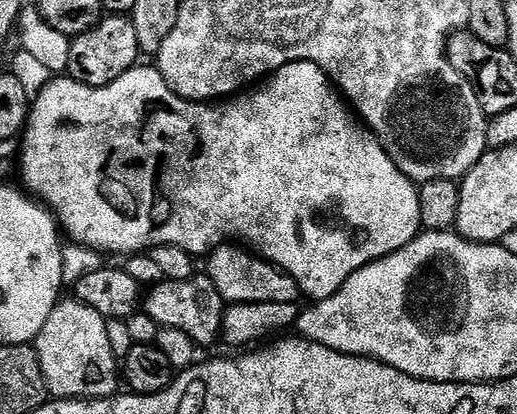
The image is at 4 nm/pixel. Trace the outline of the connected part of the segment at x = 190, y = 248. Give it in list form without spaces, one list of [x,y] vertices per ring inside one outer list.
[[[307,59],[286,63],[262,84],[264,87],[260,91],[248,90],[218,105],[211,101],[181,98],[173,93],[173,89],[169,89],[158,66],[143,66],[130,67],[121,73],[121,77],[117,77],[117,81],[104,87],[90,87],[70,77],[51,77],[30,104],[25,130],[21,135],[23,152],[19,155],[19,167],[23,170],[22,186],[38,202],[50,208],[66,238],[68,235],[73,242],[83,247],[92,247],[95,251],[112,251],[115,255],[127,255],[130,251],[146,252],[161,245],[177,245],[177,249],[185,249],[193,257],[206,256],[217,247],[238,241],[259,258],[266,259],[293,277],[300,292],[304,296],[308,295],[308,300],[318,301],[333,297],[333,293],[337,293],[349,276],[357,273],[357,269],[409,245],[421,234],[423,222],[418,186],[405,173],[401,173],[401,169],[397,169],[389,153],[385,153],[378,139],[360,122],[330,77],[315,63]]]

